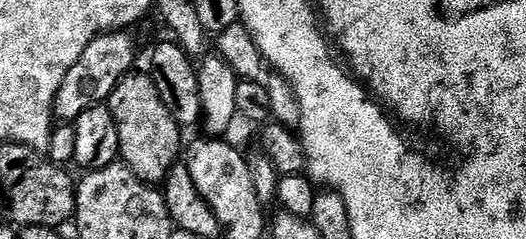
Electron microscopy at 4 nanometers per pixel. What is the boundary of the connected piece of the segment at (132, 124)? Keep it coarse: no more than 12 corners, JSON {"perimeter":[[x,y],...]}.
{"perimeter":[[148,72],[129,73],[107,107],[120,160],[160,186],[183,129]]}

